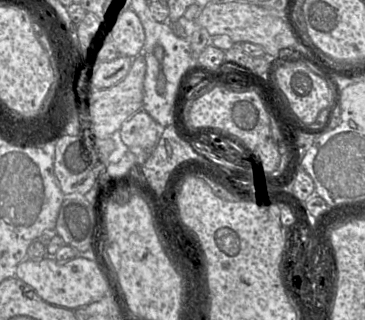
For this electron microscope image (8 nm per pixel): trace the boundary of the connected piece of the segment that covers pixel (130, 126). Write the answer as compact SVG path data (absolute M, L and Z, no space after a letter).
M141 109L123 123L120 136L123 143L130 149L153 150L161 137L161 128L165 127L160 127L150 114Z

